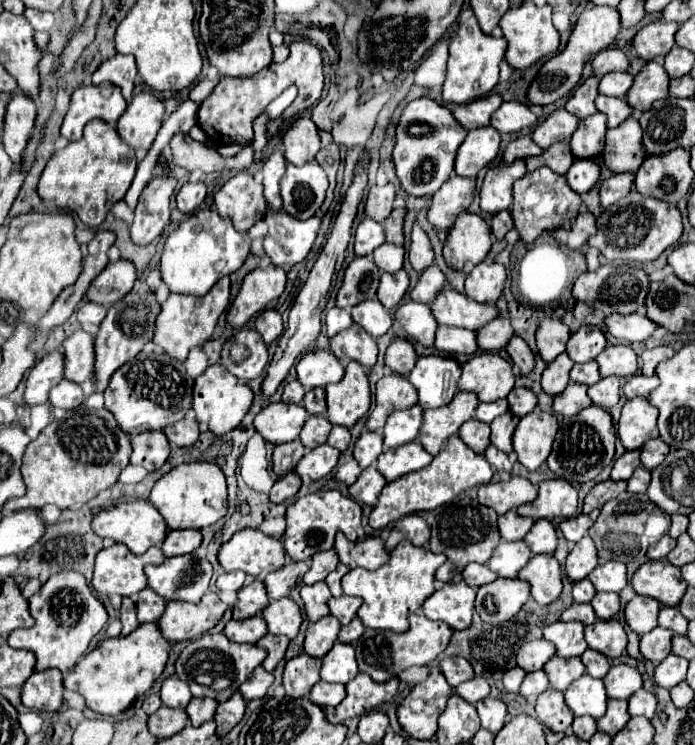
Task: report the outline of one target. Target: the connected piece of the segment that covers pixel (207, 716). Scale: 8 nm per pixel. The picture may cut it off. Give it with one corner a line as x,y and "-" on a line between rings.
192,698
186,712
192,726
202,726
204,722
214,718
216,708
218,708
218,702
214,698

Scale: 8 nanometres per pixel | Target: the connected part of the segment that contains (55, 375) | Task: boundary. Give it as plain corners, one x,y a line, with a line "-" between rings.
48,352
28,374
24,400
28,406
36,406
48,400
50,390
64,380
64,352

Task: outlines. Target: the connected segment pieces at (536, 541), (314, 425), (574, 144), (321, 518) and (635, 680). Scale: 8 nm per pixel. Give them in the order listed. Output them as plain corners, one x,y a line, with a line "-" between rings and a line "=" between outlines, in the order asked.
536,520
524,542
532,554
554,554
558,546
558,534
550,520
=
324,414
322,416
308,416
308,420
300,432
300,442
308,450
312,450
312,448
326,442
330,430
332,430
332,424
328,422
328,418
=
596,112
592,118
582,120
570,140
572,154
576,158
598,158
604,152
606,130
608,130
608,124
602,112
=
326,490
316,494
306,494
288,506
286,512
286,532
284,532
284,550
292,560
308,562
316,552
330,550
334,546
334,534
344,532
350,542
356,542
358,526
362,520
362,508
356,500
346,498
340,490
=
618,664
610,668
610,672
604,678
604,684
608,698
628,700
632,694
636,694
642,688
642,674
628,664

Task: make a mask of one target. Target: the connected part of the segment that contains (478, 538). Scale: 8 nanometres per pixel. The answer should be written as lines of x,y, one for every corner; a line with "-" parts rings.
470,488
462,494
458,494
450,504
442,506
440,510
432,510
428,514
422,514
430,528
432,528
432,538
430,538
430,550
432,552
442,552
446,554
446,562
438,568
436,578
442,582
450,582
454,580
458,574
462,574
462,570
470,564
470,562
478,562
478,564
486,564
494,552
494,548
500,542
500,532
496,526
498,514
488,508
482,506
476,500
476,488

